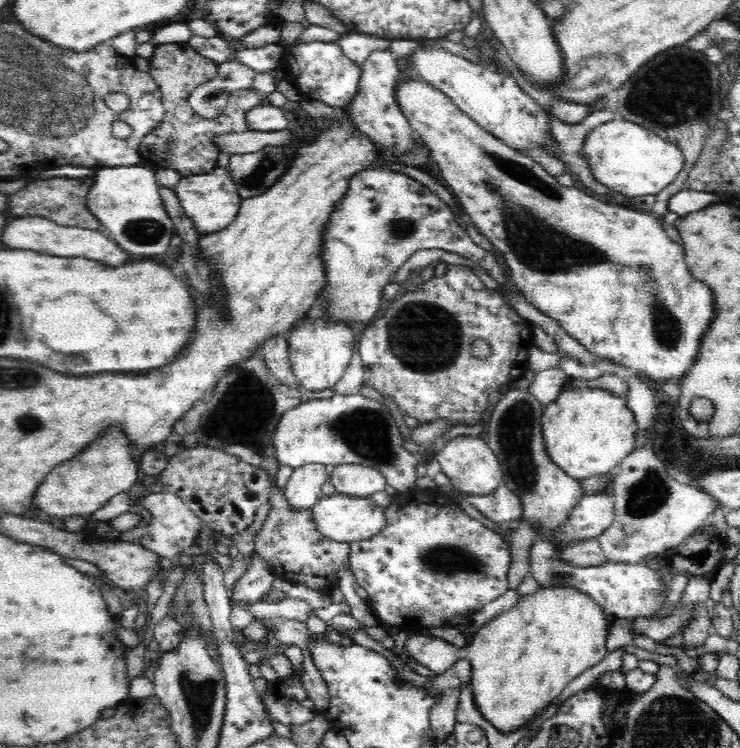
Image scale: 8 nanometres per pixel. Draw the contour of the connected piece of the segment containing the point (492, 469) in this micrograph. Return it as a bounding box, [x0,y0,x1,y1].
[435,436,503,496]

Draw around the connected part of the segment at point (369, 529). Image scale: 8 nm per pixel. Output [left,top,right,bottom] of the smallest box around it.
[311,492,386,543]

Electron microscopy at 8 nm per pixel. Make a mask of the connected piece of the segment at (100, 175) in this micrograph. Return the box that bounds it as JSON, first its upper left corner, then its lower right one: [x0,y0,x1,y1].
[86,166,175,254]

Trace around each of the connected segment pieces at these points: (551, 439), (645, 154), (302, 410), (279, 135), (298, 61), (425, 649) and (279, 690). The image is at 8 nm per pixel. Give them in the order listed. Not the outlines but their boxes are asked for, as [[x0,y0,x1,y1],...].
[[541,388,636,480],[583,118,686,196],[273,393,419,491],[212,129,292,154],[279,41,361,107],[403,586,615,732],[261,672,319,727]]

